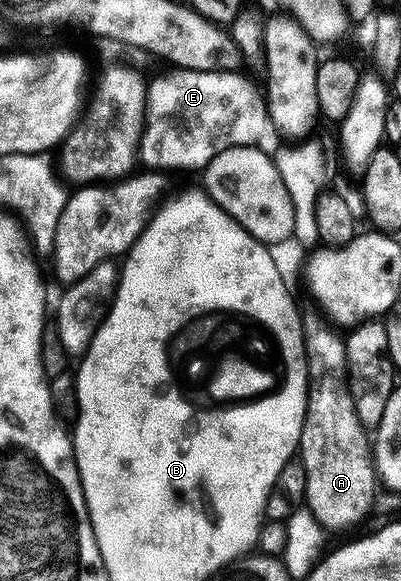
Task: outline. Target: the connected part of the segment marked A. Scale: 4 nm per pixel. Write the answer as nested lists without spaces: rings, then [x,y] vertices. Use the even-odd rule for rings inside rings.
[[[313,311],[301,313],[310,385],[306,391],[306,413],[296,456],[306,479],[305,507],[322,523],[323,528],[334,533],[360,523],[369,514],[370,507],[374,504],[376,471],[372,463],[372,444],[368,439],[367,429],[363,428],[360,418],[356,418],[356,406],[352,402],[350,375],[346,369],[345,339],[334,333],[335,325],[321,311]]]

